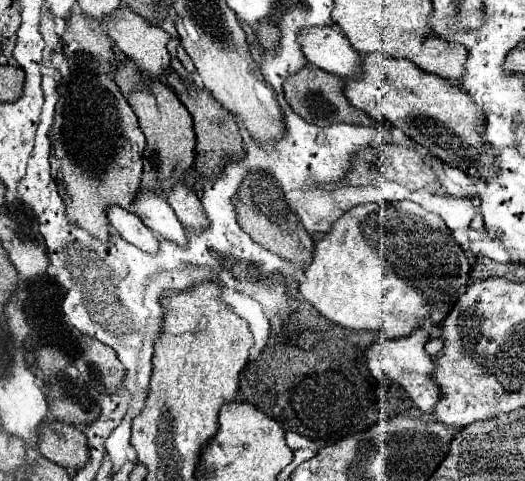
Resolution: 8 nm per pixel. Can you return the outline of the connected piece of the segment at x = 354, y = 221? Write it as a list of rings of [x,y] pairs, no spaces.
[[[382,202],[382,204],[356,206],[334,222],[332,230],[316,244],[312,264],[304,270],[304,280],[300,282],[298,290],[322,316],[332,320],[334,324],[338,324],[342,328],[350,328],[350,330],[380,330],[386,338],[396,340],[396,338],[410,336],[410,332],[414,332],[414,328],[422,328],[422,320],[430,320],[434,326],[442,326],[442,322],[446,320],[446,316],[454,308],[454,302],[466,290],[468,280],[470,280],[470,264],[468,264],[462,248],[452,238],[452,234],[448,232],[448,228],[446,228],[446,224],[440,216],[436,216],[432,212],[426,212],[424,208],[420,208],[414,202]]]

